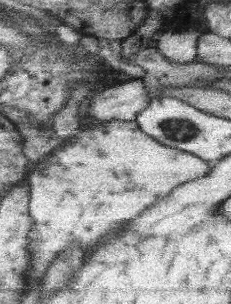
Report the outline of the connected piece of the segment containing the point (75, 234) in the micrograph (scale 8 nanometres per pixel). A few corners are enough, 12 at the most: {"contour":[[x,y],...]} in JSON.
{"contour":[[136,121],[37,161],[29,288],[210,174]]}

